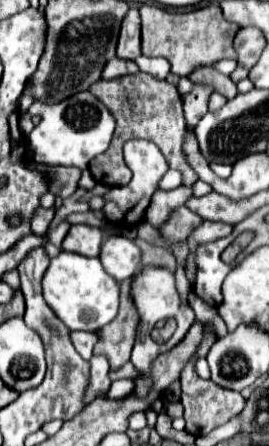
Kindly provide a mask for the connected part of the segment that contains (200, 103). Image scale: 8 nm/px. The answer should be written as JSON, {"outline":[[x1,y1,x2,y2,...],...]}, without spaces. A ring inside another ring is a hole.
{"outline":[[194,84,194,88,182,96,184,116,188,122,188,128,194,128,200,122,200,118,208,112,208,100,210,100,212,92,214,90,210,90,210,86]]}

